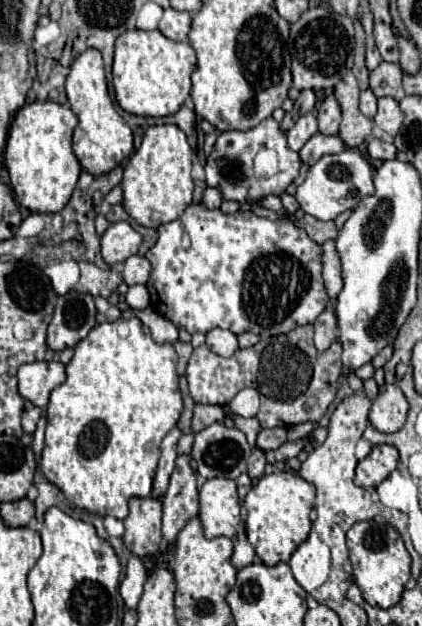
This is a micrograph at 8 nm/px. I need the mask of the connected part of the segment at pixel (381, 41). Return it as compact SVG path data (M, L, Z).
M376 22L374 24L374 38L376 38L376 46L378 46L382 58L386 62L398 62L398 46L396 46L396 38L394 38L390 26Z

